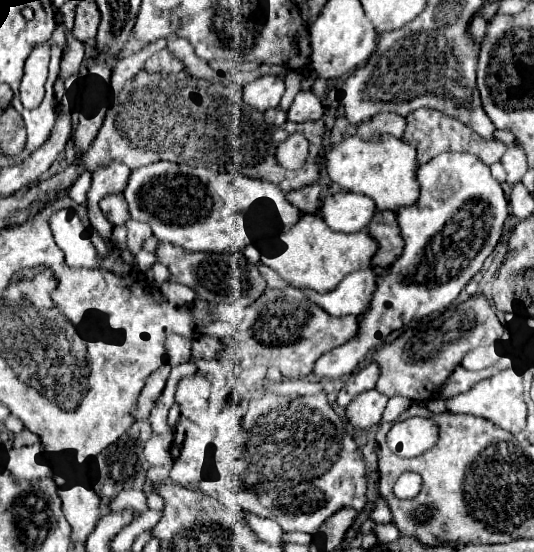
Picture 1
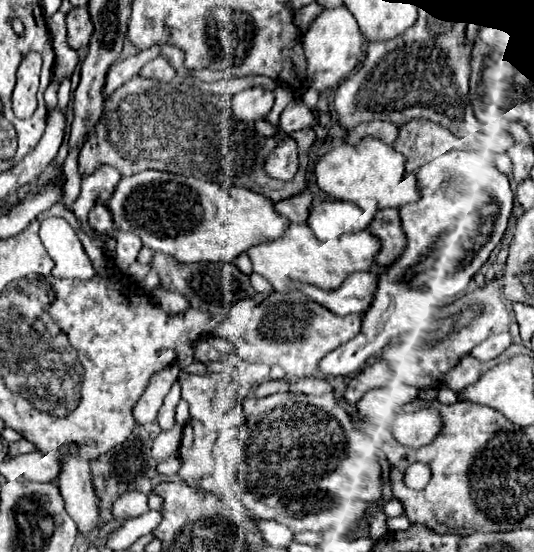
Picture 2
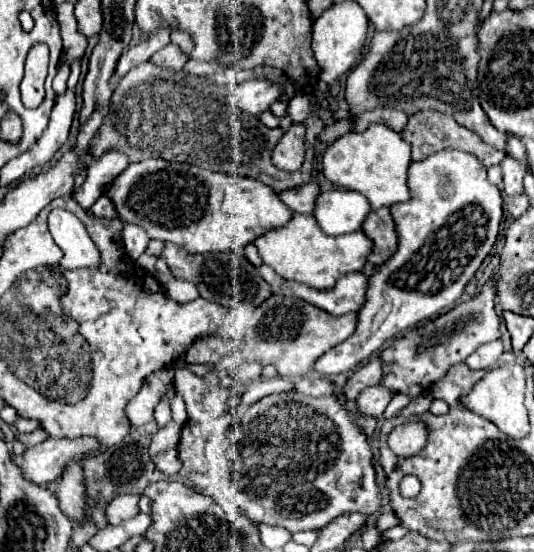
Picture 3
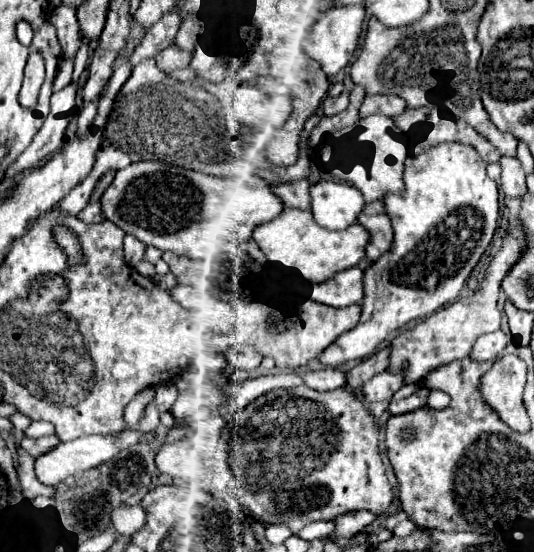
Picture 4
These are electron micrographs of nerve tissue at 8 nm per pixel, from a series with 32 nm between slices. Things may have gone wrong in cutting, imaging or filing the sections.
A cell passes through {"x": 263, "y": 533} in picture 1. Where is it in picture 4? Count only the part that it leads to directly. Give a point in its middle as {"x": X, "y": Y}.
{"x": 277, "y": 534}

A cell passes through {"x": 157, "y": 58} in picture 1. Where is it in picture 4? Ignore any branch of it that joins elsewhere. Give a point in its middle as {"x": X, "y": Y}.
{"x": 171, "y": 60}

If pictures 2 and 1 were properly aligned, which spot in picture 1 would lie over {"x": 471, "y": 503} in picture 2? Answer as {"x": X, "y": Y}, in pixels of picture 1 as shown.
{"x": 463, "y": 513}

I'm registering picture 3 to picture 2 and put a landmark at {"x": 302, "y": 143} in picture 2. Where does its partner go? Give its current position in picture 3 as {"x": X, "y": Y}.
{"x": 310, "y": 133}

